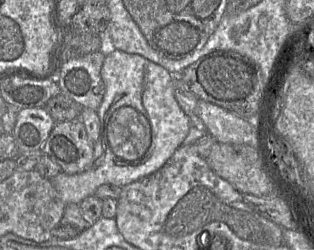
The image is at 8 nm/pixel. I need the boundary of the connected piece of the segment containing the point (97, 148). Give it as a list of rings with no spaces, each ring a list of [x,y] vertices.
[[[115,49],[105,55],[101,68],[105,94],[97,109],[101,134],[94,142],[92,164],[79,174],[68,175],[61,171],[51,178],[65,204],[79,204],[104,183],[123,187],[150,175],[182,145],[191,122],[175,98],[173,77],[167,69],[139,54]]]

